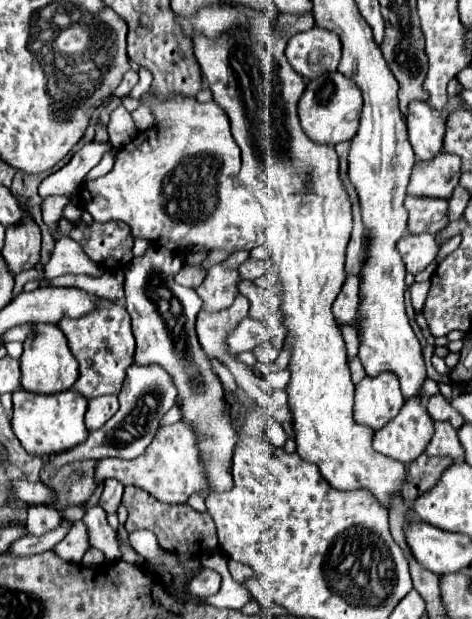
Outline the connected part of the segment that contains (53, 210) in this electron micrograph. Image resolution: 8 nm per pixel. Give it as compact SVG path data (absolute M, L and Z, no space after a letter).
M49 196L43 199L43 221L48 226L52 236L56 236L56 228L58 228L58 220L60 220L62 208L68 202L72 202L72 198L70 200L62 200L60 196Z

